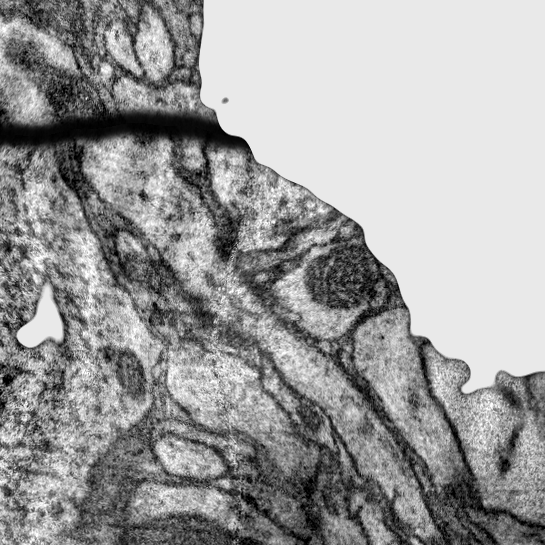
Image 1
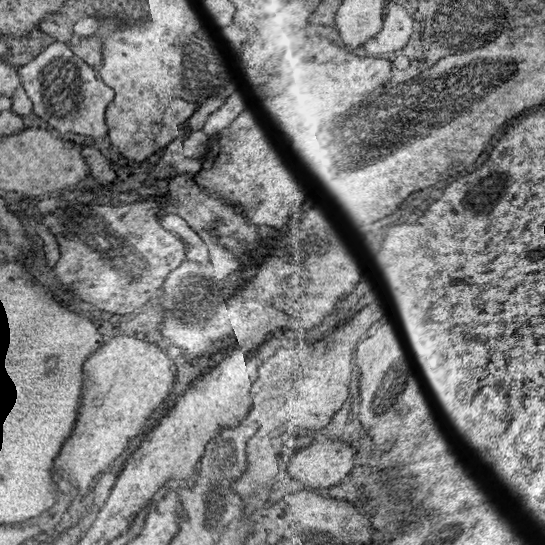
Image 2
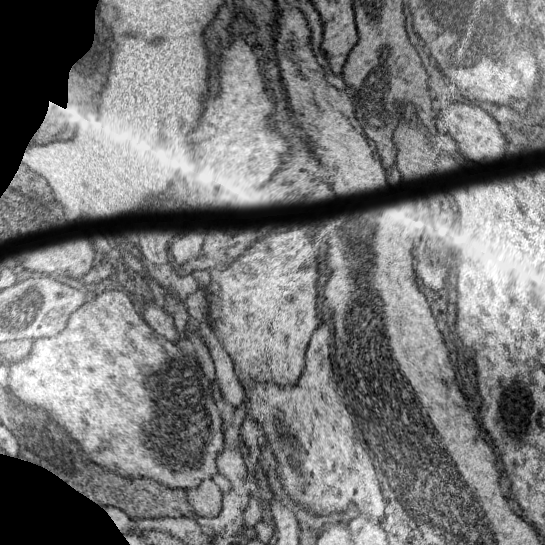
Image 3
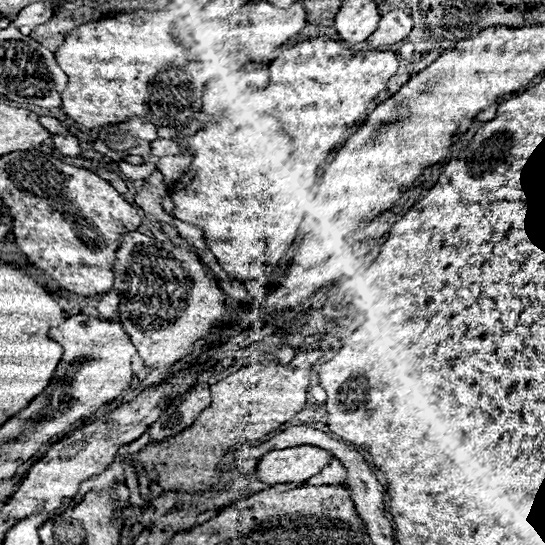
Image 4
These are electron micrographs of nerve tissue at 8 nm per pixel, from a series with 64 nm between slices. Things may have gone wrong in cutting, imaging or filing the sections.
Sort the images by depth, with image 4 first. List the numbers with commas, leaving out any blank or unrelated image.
4, 1, 2, 3

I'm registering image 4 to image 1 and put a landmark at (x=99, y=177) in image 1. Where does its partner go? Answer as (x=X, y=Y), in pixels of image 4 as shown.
(x=381, y=208)

